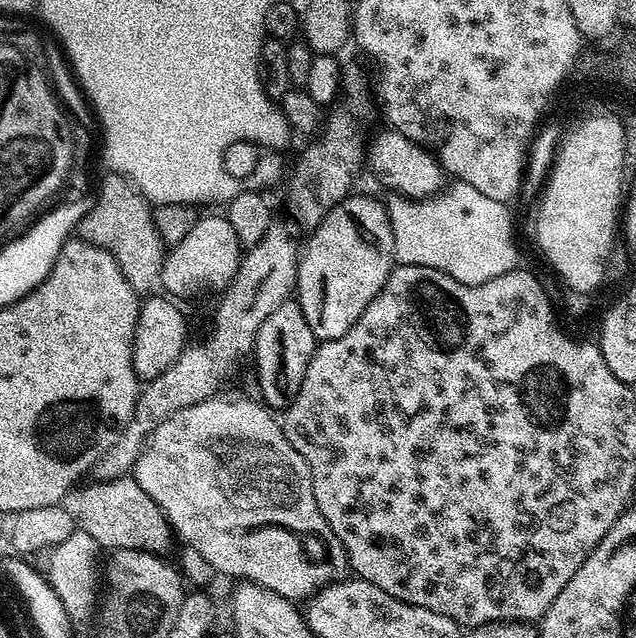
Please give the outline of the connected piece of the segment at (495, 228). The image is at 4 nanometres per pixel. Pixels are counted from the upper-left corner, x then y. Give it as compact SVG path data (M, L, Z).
M463 181L450 184L433 197L415 199L391 192L390 198L385 198L386 214L390 217L394 236L395 262L400 265L436 267L452 275L452 279L469 285L488 283L488 279L496 279L496 275L504 275L515 269L519 264L518 245L514 242L514 221L506 210L509 209L507 202L488 199L488 195L480 195L476 187Z

